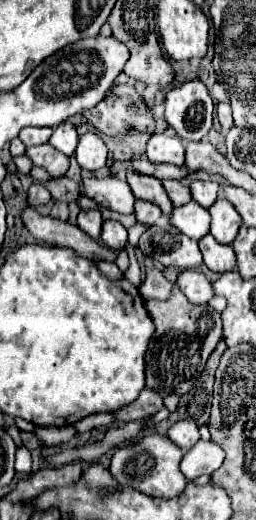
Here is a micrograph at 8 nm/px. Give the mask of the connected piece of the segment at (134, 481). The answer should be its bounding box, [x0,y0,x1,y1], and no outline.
[109,434,187,498]

